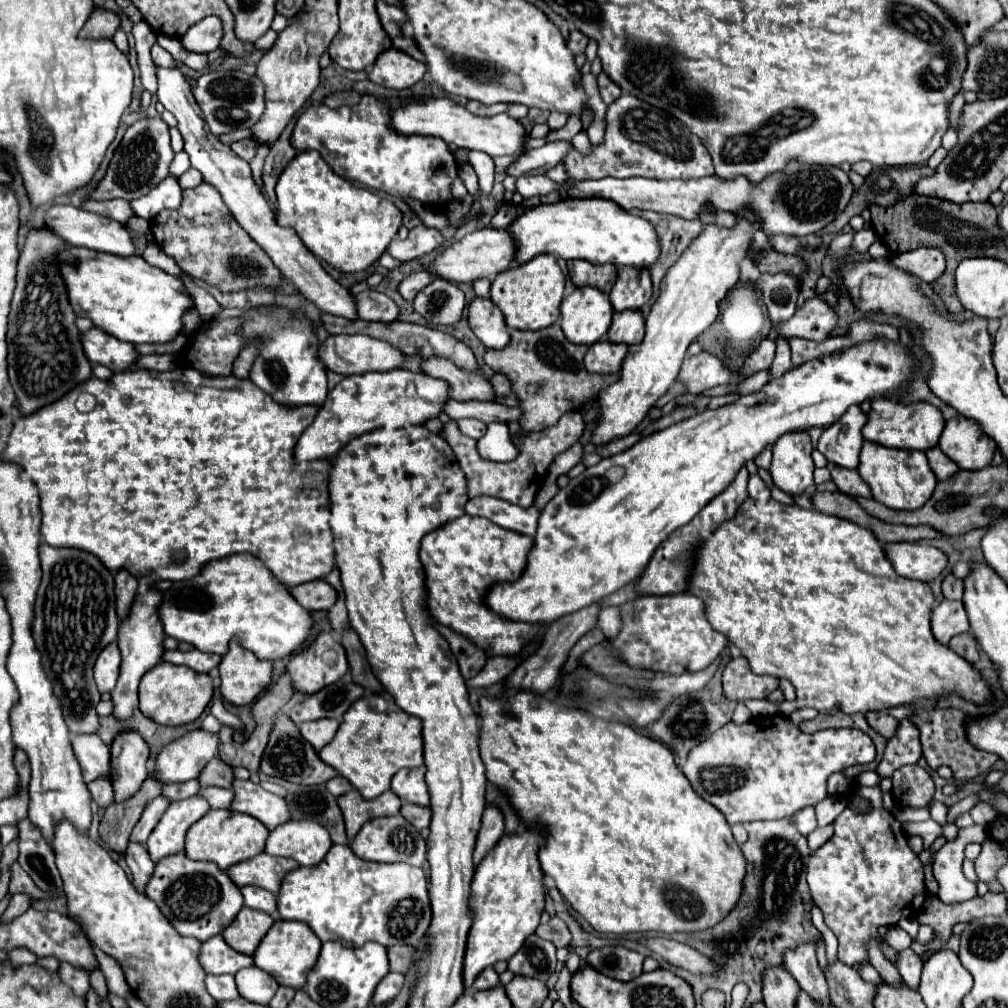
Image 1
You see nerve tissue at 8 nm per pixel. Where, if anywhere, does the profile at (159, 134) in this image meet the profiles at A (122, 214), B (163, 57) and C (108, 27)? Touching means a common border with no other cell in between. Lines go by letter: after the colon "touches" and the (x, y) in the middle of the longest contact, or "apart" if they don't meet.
A: touches (110, 199)
B: apart
C: apart

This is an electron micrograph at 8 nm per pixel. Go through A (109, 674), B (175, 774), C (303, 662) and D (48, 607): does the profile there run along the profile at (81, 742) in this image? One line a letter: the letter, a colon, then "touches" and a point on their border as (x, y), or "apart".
A: apart
B: apart
C: apart
D: touches (83, 733)

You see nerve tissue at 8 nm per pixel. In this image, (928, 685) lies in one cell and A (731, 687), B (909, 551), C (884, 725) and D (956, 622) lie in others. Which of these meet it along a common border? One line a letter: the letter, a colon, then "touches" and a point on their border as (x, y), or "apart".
A: touches (757, 673)
B: touches (896, 571)
C: touches (876, 710)
D: touches (931, 629)

